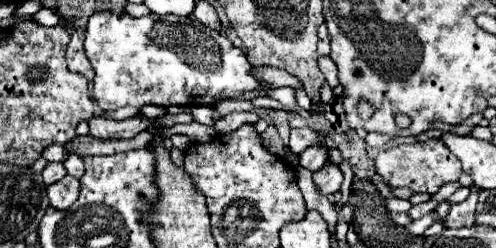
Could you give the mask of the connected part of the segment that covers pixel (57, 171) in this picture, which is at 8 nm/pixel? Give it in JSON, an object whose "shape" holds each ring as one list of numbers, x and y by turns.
{"shape":[[48,163,46,169,42,171,42,177,44,177,46,185,52,185,52,183,60,181,60,177,64,177,64,175,66,175,64,163]]}

